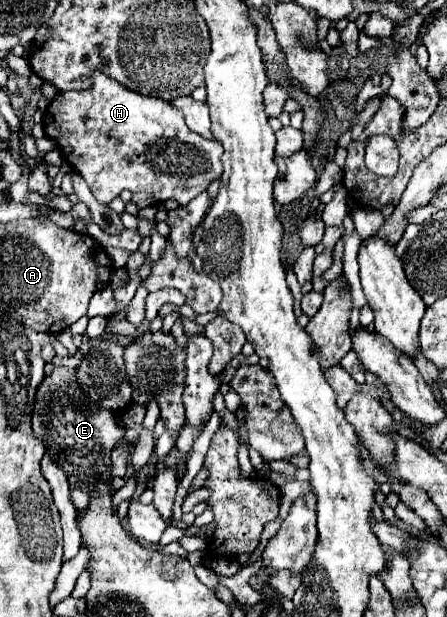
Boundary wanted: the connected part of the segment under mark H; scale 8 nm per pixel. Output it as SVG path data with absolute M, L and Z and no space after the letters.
M99 71L93 73L91 89L59 93L49 103L43 125L45 133L61 147L71 169L83 175L95 199L103 205L109 205L123 189L133 191L133 201L139 207L159 205L173 197L181 205L187 205L199 193L203 193L211 181L221 177L221 143L189 131L181 111L173 109L171 103L133 93Z

